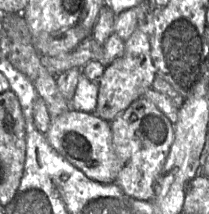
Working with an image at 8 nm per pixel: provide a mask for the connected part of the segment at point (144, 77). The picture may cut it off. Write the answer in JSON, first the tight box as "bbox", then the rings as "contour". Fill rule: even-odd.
{"bbox":[94,28,155,121],"contour":[[[137,28],[125,41],[123,55],[106,66],[99,82],[97,107],[94,113],[106,121],[112,121],[152,87],[155,76],[150,37]]]}

